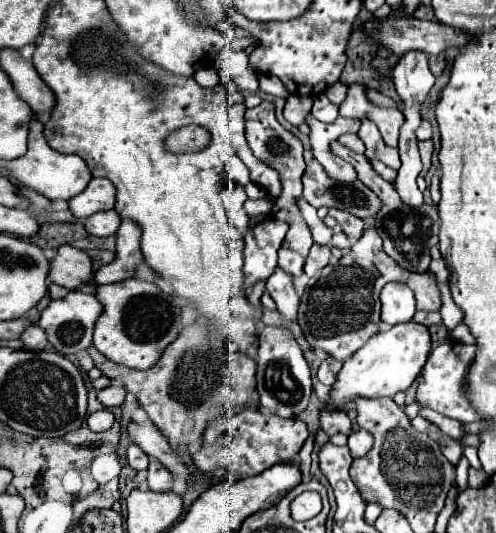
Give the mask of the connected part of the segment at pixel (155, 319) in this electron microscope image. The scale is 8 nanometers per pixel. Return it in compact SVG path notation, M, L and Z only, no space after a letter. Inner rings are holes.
M127 279L111 285L99 285L95 297L103 305L103 315L95 323L93 345L113 363L131 369L153 367L165 347L179 335L181 307L171 295L163 293L153 283L141 279Z

